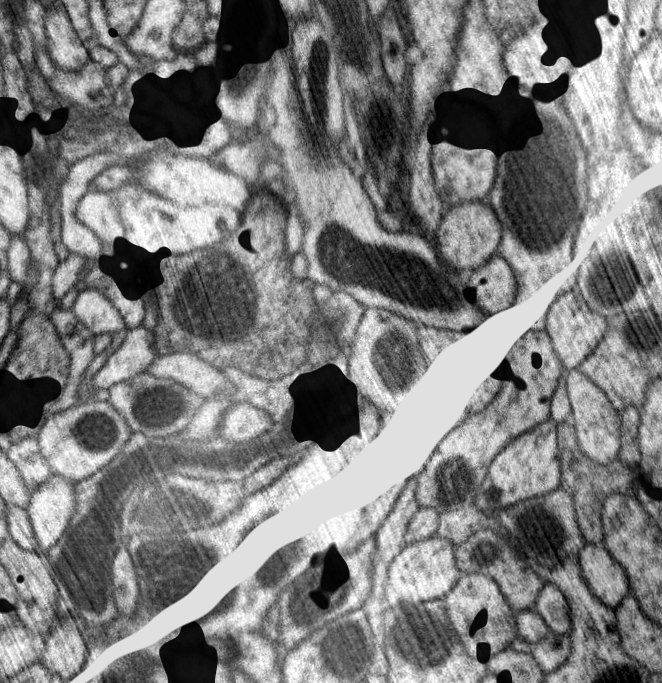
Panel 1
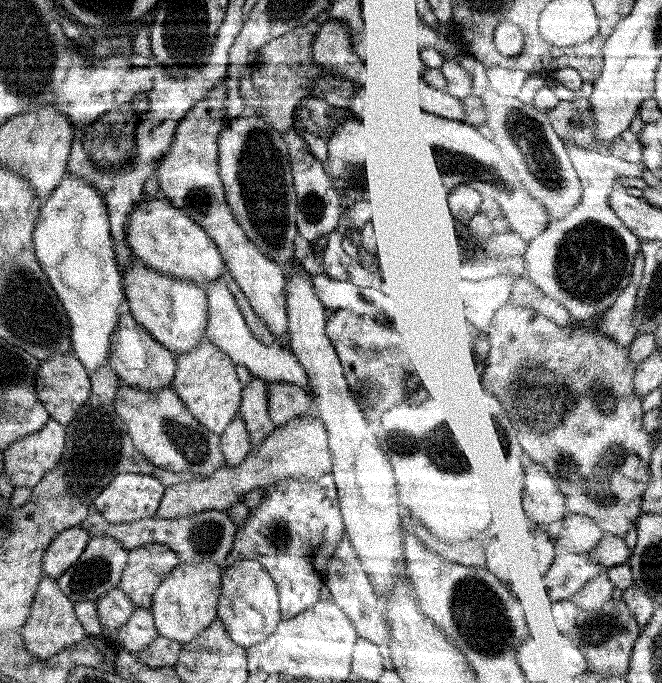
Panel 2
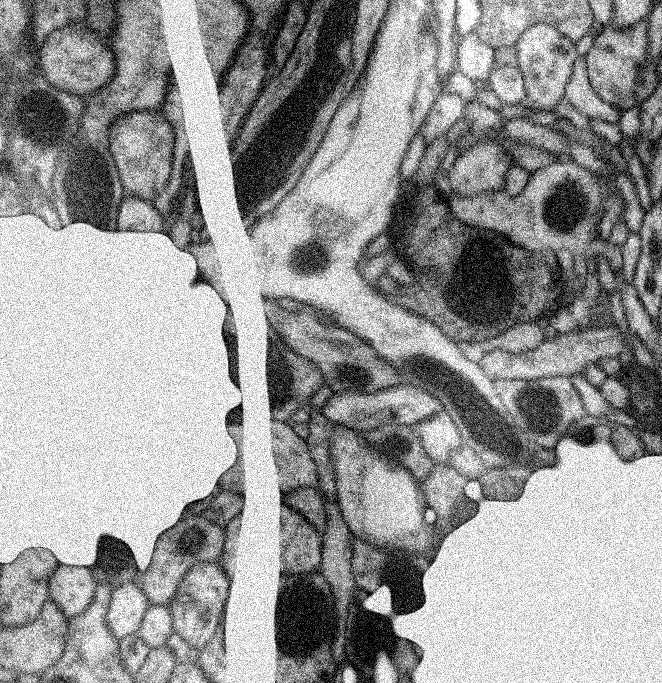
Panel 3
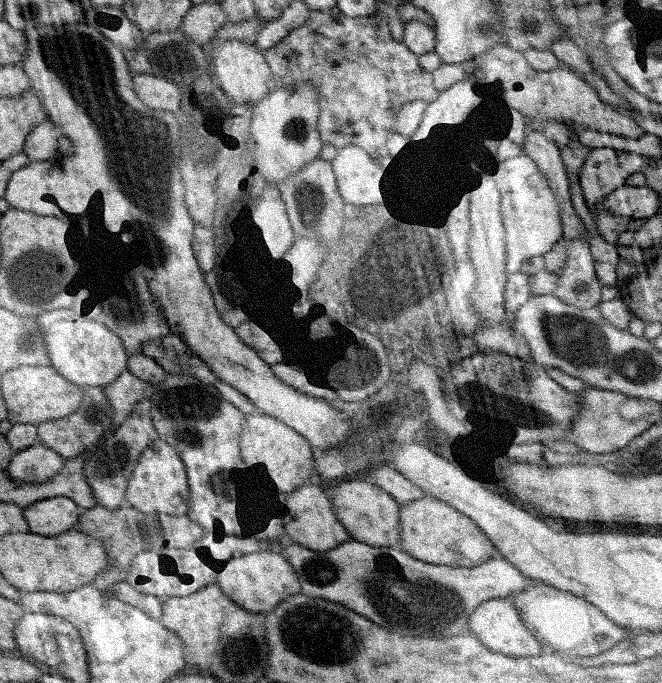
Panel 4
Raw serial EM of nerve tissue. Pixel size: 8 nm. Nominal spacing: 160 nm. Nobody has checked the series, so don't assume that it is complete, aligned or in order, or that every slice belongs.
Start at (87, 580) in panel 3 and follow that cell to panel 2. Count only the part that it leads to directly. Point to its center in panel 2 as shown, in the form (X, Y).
(66, 548)

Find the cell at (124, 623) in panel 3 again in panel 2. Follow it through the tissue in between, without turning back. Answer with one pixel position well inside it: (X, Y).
(98, 570)

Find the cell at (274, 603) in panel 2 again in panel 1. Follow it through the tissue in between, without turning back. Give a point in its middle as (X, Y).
(422, 572)

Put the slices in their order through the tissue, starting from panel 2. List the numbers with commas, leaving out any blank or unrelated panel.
2, 4, 1, 3

